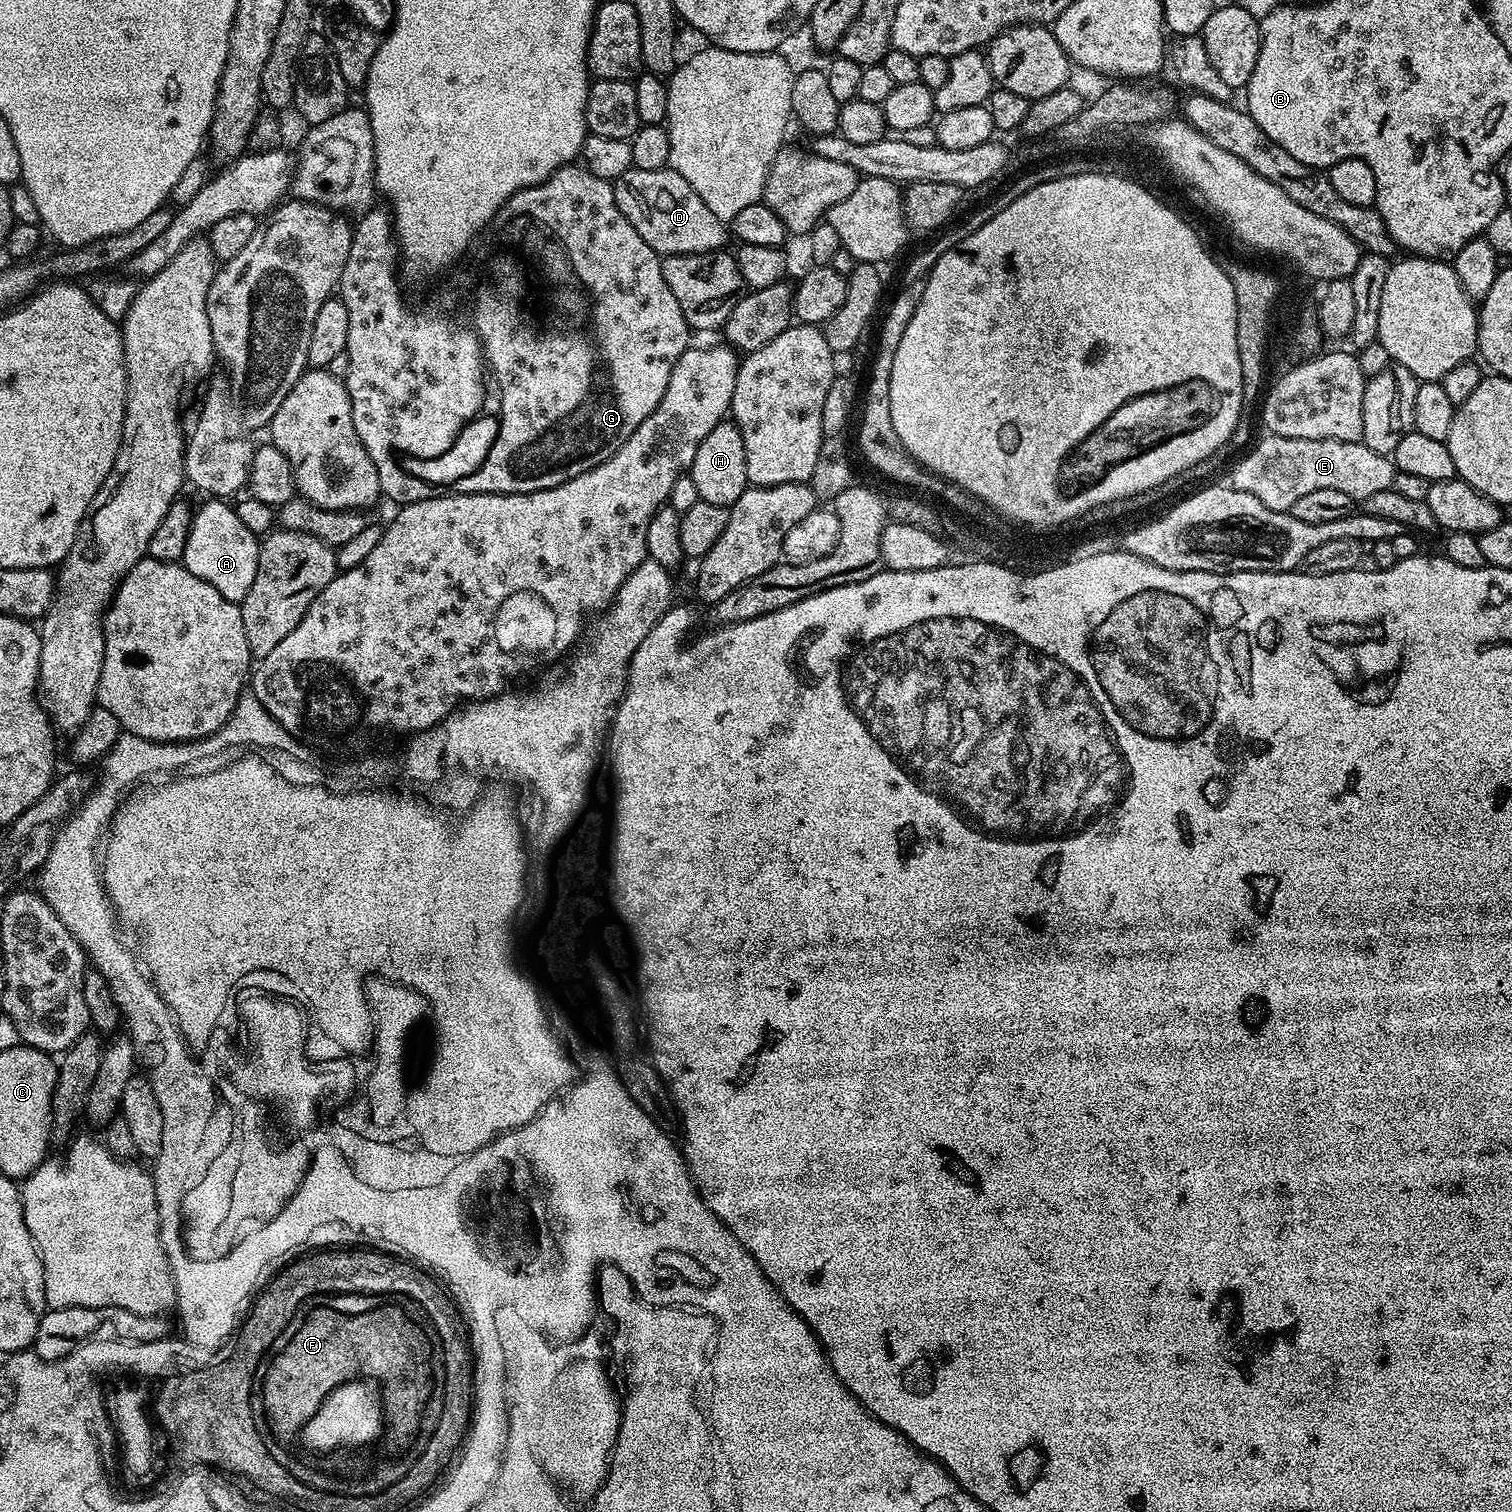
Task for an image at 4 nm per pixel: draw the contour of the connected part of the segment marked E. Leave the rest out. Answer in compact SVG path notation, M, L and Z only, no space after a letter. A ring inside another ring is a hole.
M1271 434L1265 437L1265 440L1249 456L1244 456L1237 462L1230 484L1233 488L1254 494L1258 502L1270 506L1270 510L1275 512L1289 511L1294 506L1294 502L1302 498L1302 494L1310 494L1313 490L1342 490L1350 494L1354 502L1363 502L1370 498L1370 494L1378 494L1382 490L1393 487L1393 461L1388 456L1370 450L1363 442L1355 444L1337 440L1307 440Z

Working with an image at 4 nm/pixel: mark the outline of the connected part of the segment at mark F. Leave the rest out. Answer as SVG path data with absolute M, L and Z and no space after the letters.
M340 1296L340 1300L314 1300L313 1304L304 1307L304 1312L296 1316L292 1328L288 1328L284 1340L280 1340L280 1345L276 1351L276 1356L272 1359L272 1368L268 1368L268 1380L264 1380L264 1392L262 1394L263 1404L268 1404L268 1440L272 1440L274 1456L287 1456L295 1454L302 1444L308 1444L308 1448L332 1448L332 1444L360 1444L360 1440L368 1440L368 1436L376 1436L380 1432L380 1412L376 1412L376 1404L360 1404L360 1408L352 1408L348 1400L340 1400L340 1392L332 1392L344 1376L356 1376L356 1372L364 1372L364 1376L380 1376L380 1380L396 1380L396 1416L398 1420L408 1419L410 1422L416 1420L416 1429L420 1434L428 1433L428 1428L432 1428L432 1423L436 1421L436 1412L440 1412L440 1360L432 1360L436 1356L436 1336L428 1336L428 1324L424 1324L424 1336L420 1336L420 1328L416 1328L416 1312L412 1312L412 1304L408 1300L364 1300L364 1296Z

